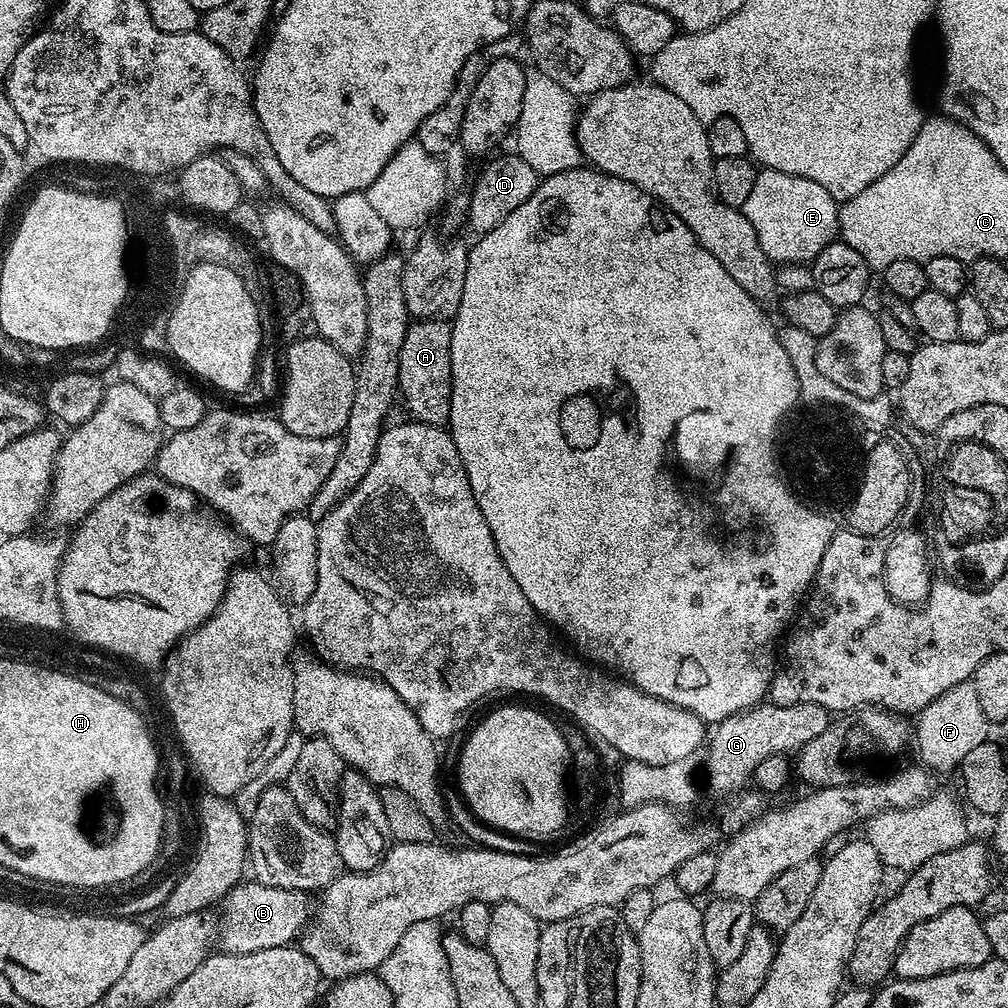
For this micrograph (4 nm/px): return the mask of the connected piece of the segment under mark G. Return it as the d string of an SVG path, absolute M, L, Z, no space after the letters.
M761 702L757 704L755 708L749 708L746 712L740 712L736 716L731 716L730 718L726 718L725 720L720 721L719 724L715 725L715 727L711 729L710 739L707 741L706 744L706 752L708 748L709 786L712 787L718 795L729 795L728 797L731 797L733 794L739 793L741 790L747 789L752 779L752 775L754 774L754 770L758 770L758 765L760 765L762 761L764 761L766 758L770 758L771 756L792 754L795 753L797 750L804 748L805 745L809 744L810 742L814 742L814 738L818 738L818 734L822 734L822 730L826 730L829 726L829 723L830 713L827 708L823 708L822 706L814 706L813 704L795 704L794 706L790 706L789 708L783 708L780 704L773 704L771 702Z

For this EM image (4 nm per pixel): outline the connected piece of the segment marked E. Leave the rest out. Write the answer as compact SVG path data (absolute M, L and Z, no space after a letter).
M773 168L761 169L755 178L754 187L742 207L744 217L758 235L759 245L768 260L782 266L808 264L810 260L823 253L824 248L833 243L839 235L839 203L818 182L810 178L801 178L794 174L785 174Z

